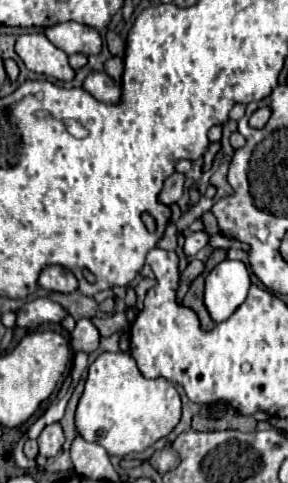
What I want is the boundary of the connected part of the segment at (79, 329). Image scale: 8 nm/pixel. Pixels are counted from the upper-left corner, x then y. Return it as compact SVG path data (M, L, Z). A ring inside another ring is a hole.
M80 318L70 334L72 350L96 350L100 344L100 332L88 318Z

